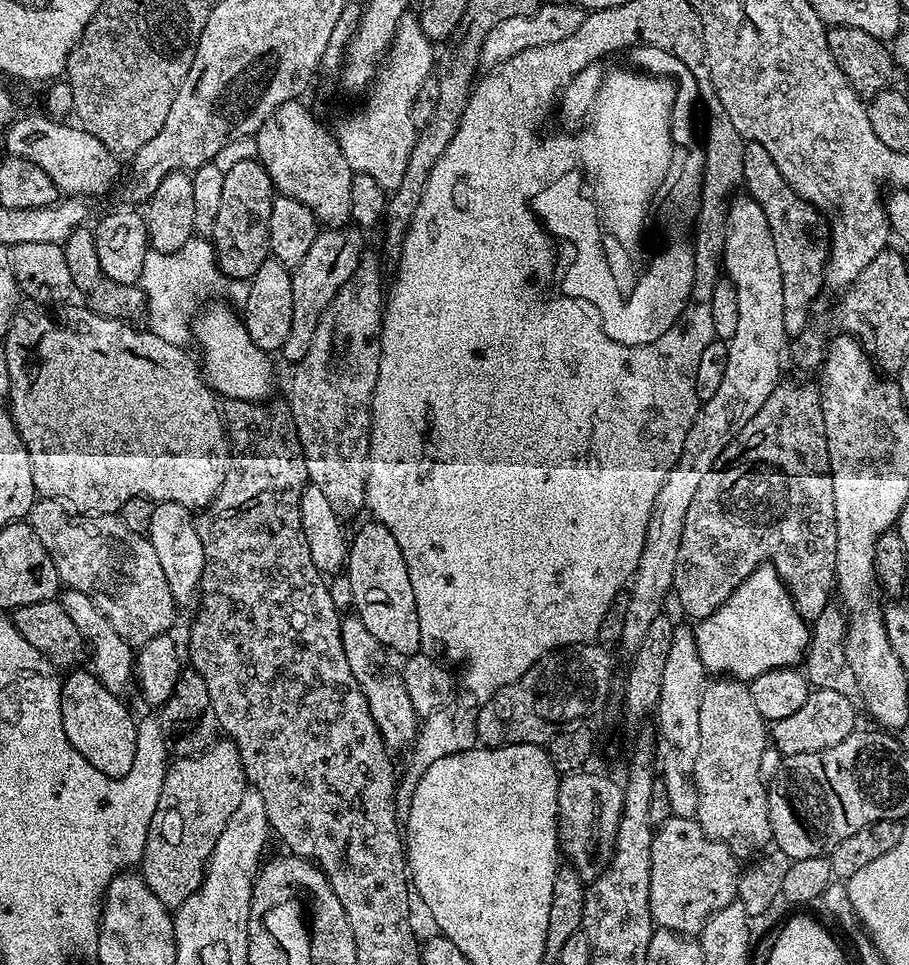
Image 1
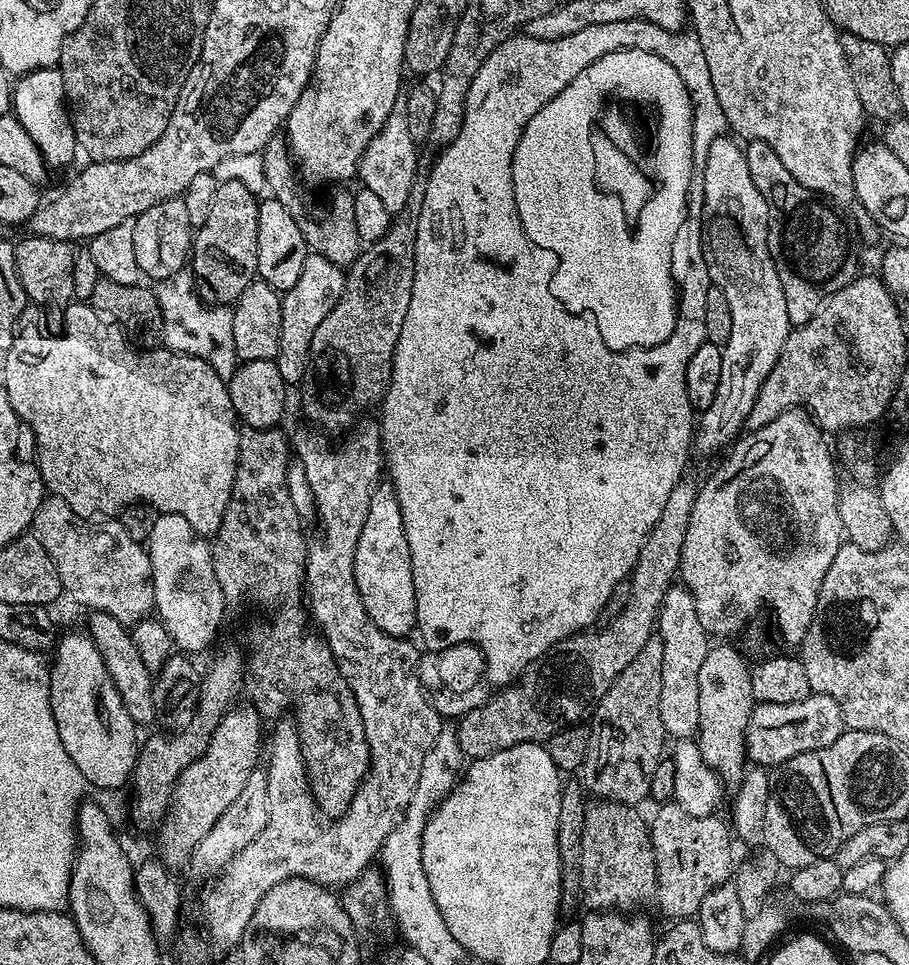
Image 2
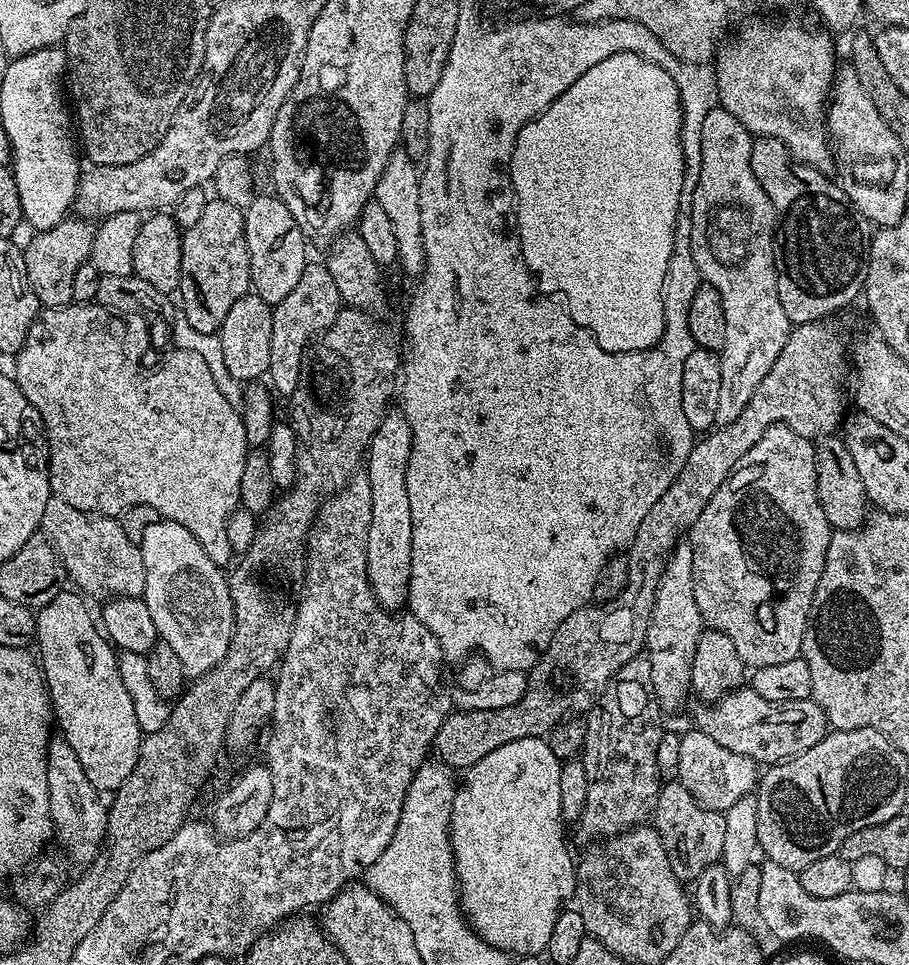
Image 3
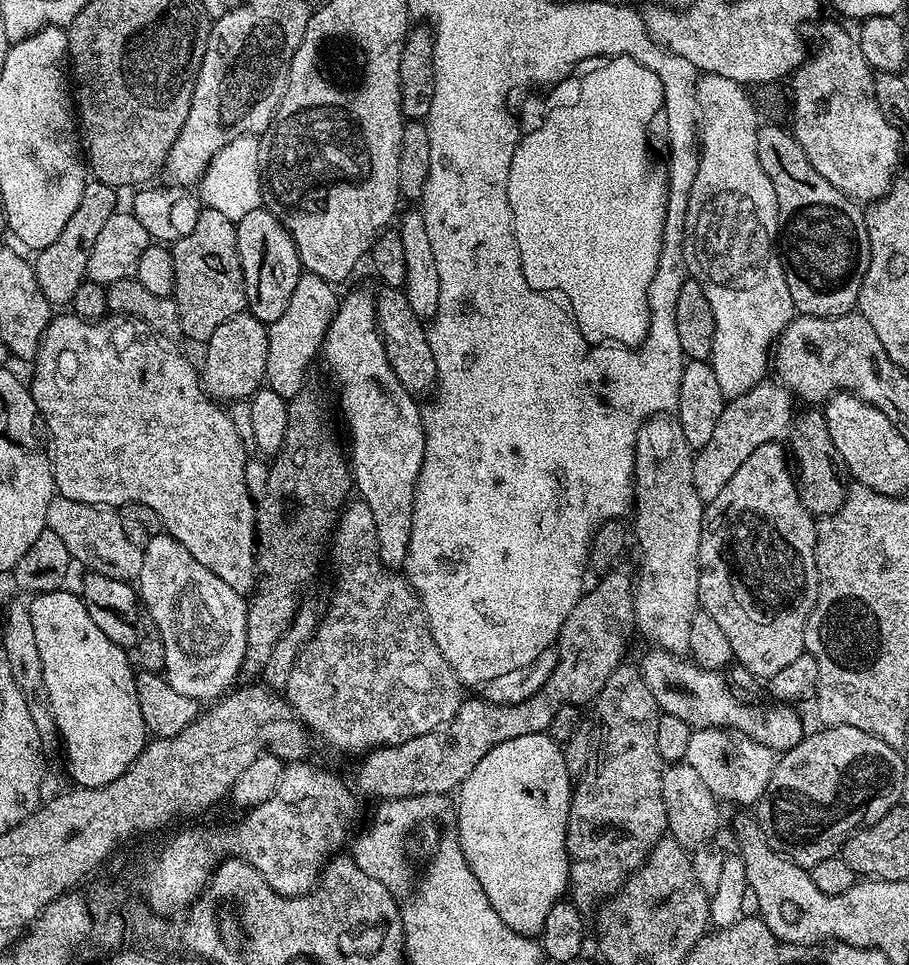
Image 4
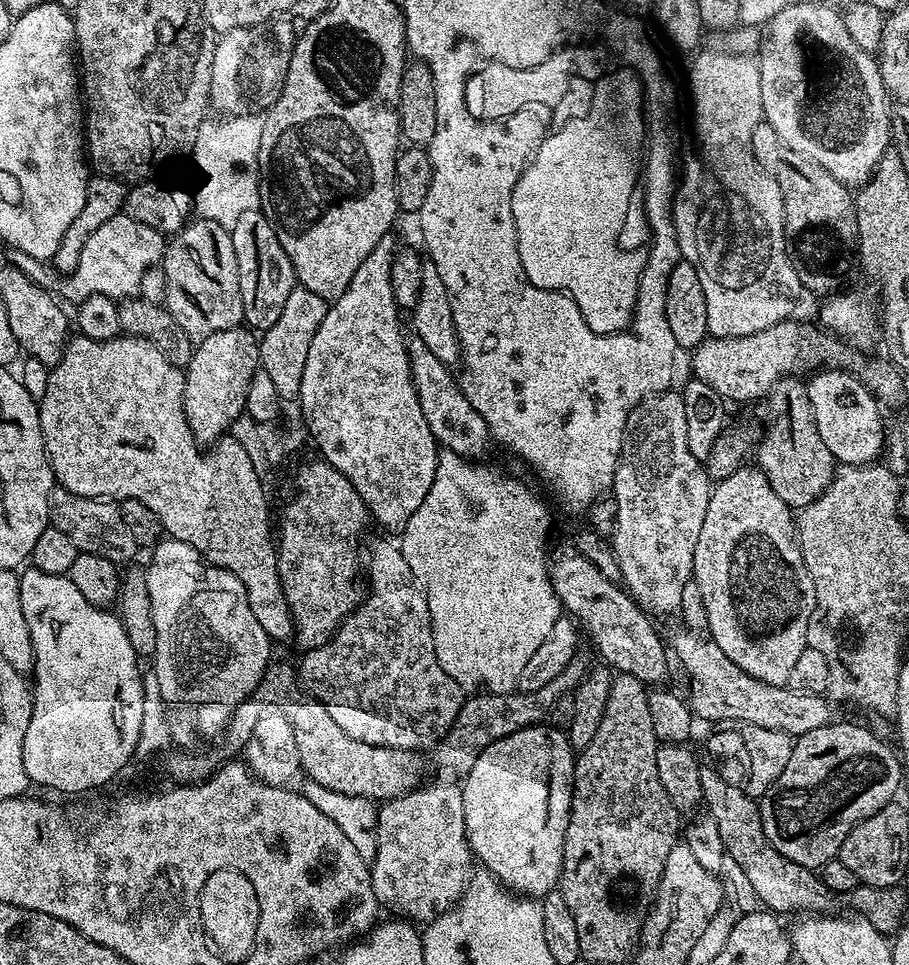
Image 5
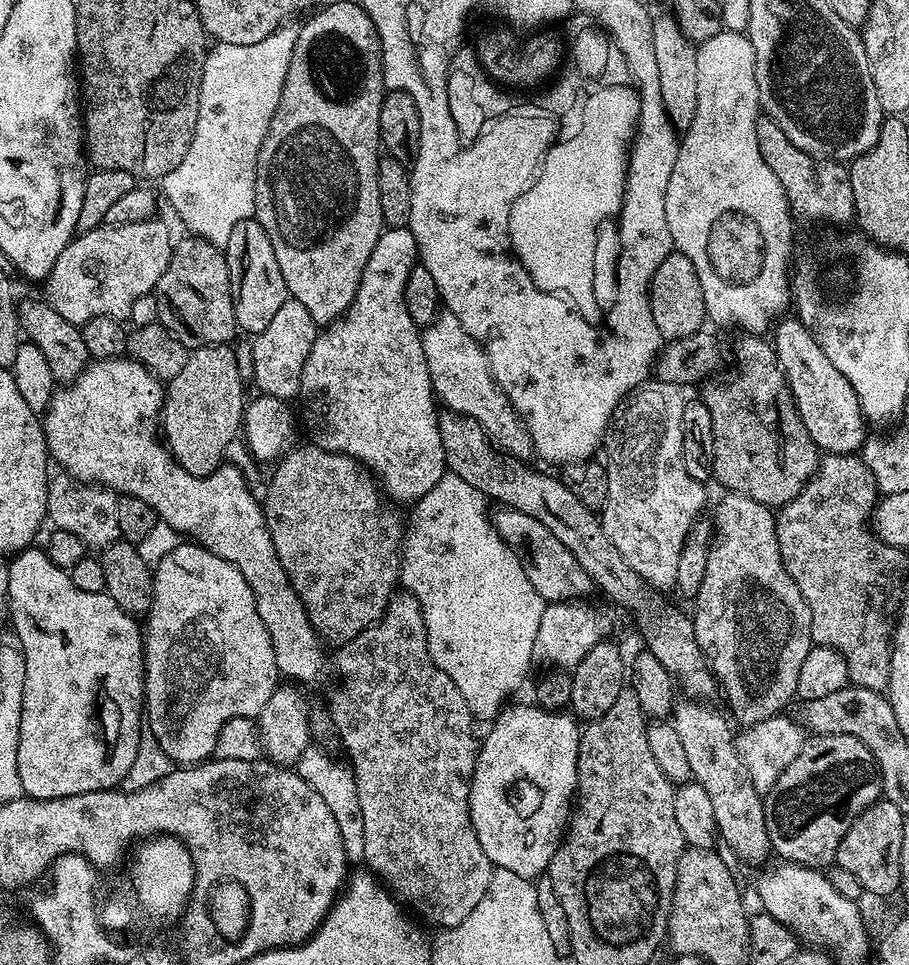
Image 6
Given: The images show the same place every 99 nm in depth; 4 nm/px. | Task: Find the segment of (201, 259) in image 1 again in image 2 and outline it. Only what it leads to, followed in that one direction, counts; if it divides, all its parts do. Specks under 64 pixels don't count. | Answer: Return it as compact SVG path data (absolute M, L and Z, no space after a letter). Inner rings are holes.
M185 270L171 275L168 279L162 279L155 283L154 291L158 298L160 308L160 327L162 326L163 345L172 352L184 353L190 357L198 357L206 360L208 365L215 370L225 382L232 380L240 359L237 347L234 344L234 318L232 308L229 305L211 305L211 310L200 300L195 277L191 271Z

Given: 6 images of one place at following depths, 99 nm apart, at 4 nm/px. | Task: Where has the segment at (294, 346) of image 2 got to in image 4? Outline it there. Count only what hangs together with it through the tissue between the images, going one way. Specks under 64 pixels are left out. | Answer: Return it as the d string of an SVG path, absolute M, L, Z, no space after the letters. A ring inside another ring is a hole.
M301 271L298 286L290 294L290 302L278 322L267 325L268 345L266 346L266 370L264 378L267 387L275 394L289 401L305 391L304 371L312 364L312 359L321 355L324 336L328 333L330 322L336 317L341 297L329 280L318 278L318 274Z

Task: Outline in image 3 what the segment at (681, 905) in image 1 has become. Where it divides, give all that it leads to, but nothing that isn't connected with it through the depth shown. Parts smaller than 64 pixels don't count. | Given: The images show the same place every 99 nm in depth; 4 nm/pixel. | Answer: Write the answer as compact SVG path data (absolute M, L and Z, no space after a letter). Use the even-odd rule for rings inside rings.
M668 782L661 787L656 799L654 827L666 846L670 866L679 880L694 882L702 870L721 859L726 840L724 815L723 812L704 808L694 794L679 782Z

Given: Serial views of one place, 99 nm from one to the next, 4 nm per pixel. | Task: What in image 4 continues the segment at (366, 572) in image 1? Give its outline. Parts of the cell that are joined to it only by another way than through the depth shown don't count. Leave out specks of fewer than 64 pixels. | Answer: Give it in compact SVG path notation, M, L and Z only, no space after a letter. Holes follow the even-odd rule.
M364 288L343 293L336 317L330 322L328 333L324 336L322 360L328 363L330 371L336 375L336 384L340 387L340 408L344 411L344 420L348 423L348 432L352 435L350 444L350 467L355 491L359 499L370 506L374 514L374 527L378 529L378 554L384 567L400 570L410 550L410 530L414 518L414 498L418 474L422 470L426 442L424 441L424 417L417 397L411 396L398 382L390 362L386 358L384 337L376 326L376 298Z

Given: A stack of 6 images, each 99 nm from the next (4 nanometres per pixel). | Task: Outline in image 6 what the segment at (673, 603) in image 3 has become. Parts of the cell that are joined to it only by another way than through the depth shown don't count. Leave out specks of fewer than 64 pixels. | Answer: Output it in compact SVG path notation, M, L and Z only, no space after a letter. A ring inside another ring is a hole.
M655 378L643 380L612 411L602 445L609 478L605 504L598 512L602 530L606 530L606 538L614 542L614 547L623 554L624 561L640 575L645 584L654 588L671 589L675 585L678 554L682 554L688 531L695 520L701 519L703 512L700 511L704 508L705 485L686 474L682 422L686 396L680 392L683 391L678 384Z

